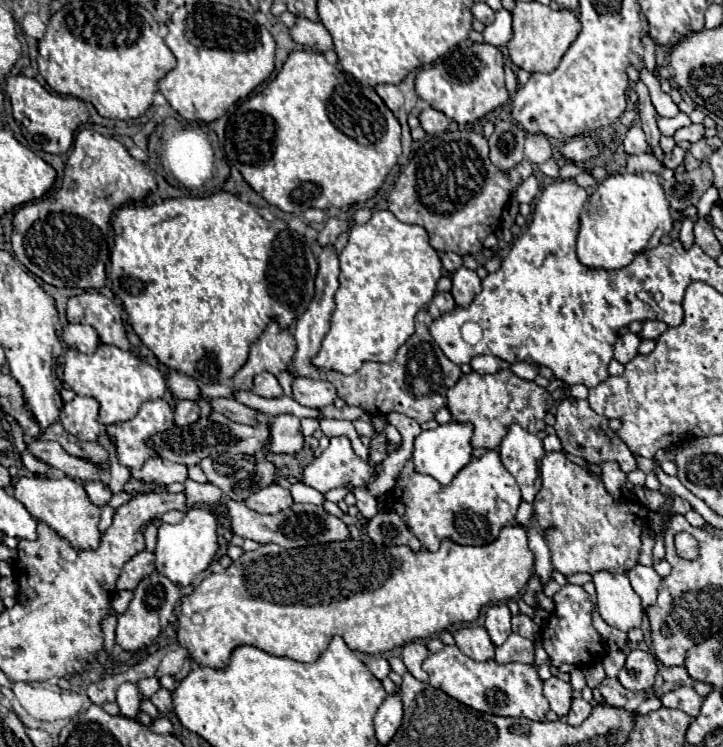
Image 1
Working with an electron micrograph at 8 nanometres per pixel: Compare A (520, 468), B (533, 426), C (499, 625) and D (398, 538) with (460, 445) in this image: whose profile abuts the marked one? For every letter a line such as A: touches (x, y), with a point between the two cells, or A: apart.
A: apart
B: touches (471, 425)
C: apart
D: apart

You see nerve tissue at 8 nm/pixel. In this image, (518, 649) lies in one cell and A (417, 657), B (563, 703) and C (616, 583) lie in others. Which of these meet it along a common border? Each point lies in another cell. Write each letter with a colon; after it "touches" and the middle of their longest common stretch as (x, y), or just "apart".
A: apart
B: apart
C: apart

